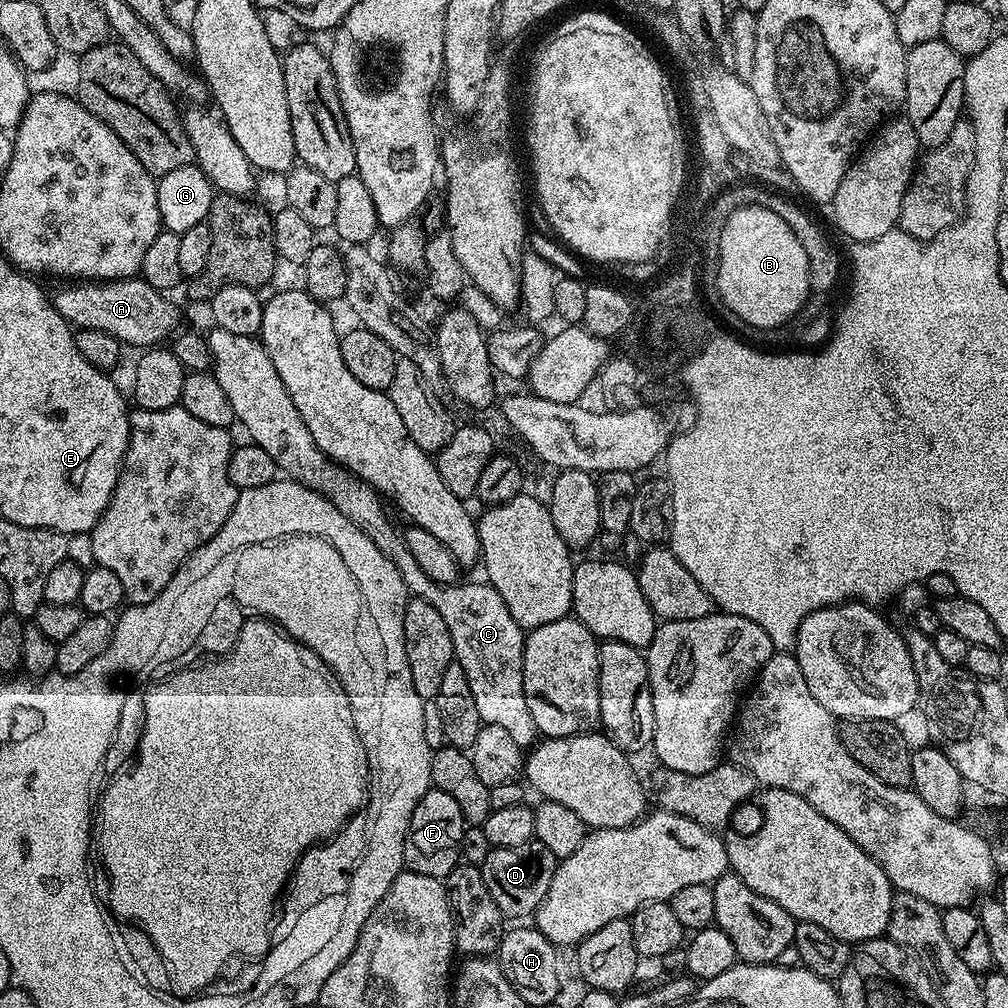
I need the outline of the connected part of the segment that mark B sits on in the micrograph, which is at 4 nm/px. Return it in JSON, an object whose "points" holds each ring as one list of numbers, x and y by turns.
{"points":[[757,204,740,207,730,214,722,230,720,265,714,273,714,280,725,306,733,312,736,320,767,330,784,328,793,317,799,316,802,307,809,303,812,291,810,262,806,250,802,250,802,242,798,242,794,230,790,230,774,210,766,210]]}

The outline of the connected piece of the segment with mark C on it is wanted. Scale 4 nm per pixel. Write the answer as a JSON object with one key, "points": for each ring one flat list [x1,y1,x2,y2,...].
{"points":[[218,327,211,331,206,336,208,352,212,356,210,371,218,386,222,386,230,406,234,406,239,427,248,431,247,439,262,446,285,477,297,480,334,502,334,506,342,510,350,522,357,524,362,534,366,534,366,538,370,538,370,542,374,542,390,562,396,564,409,593,417,600,430,602,430,606,442,614,446,626,450,626,450,638,456,647,455,663,466,670,466,679,470,682,481,721,502,726,502,730,507,730,511,740,518,742,520,748,531,749,537,743,538,733,530,706,526,706,522,682,526,632,518,622,514,622,510,610,506,610,502,594,487,582,457,582,445,586,426,578,418,562,414,562,410,555,401,529,396,529,391,518,384,513,380,493,359,480,353,472,334,463,316,445,310,430,306,430,306,422,302,422,302,414,298,414,298,406,294,406,294,398,290,398,290,390,282,386,282,378,278,378,278,370,274,370,274,362,270,362,270,354,259,339,246,334,230,334,230,330]]}

